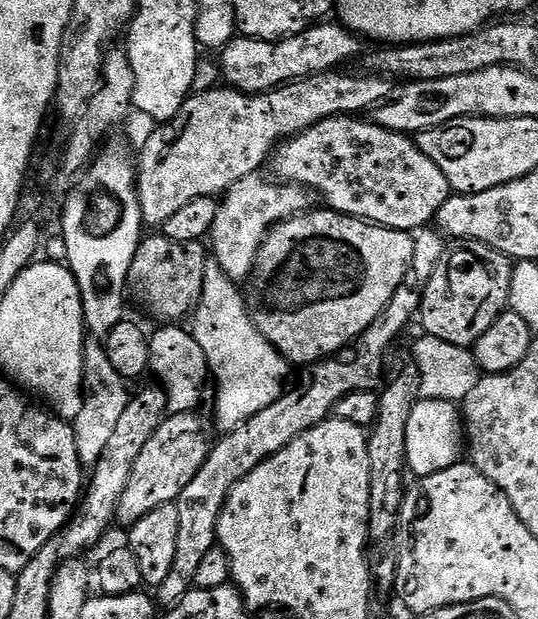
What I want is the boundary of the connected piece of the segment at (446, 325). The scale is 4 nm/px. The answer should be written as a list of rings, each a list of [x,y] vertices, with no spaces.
[[[463,240],[454,243],[448,249],[447,255],[439,258],[431,278],[423,285],[419,324],[421,320],[422,326],[425,327],[424,335],[434,336],[443,342],[451,342],[460,348],[472,346],[485,333],[487,326],[491,326],[491,322],[495,322],[495,318],[499,318],[501,313],[509,308],[513,265],[514,261],[508,256],[483,242]]]

